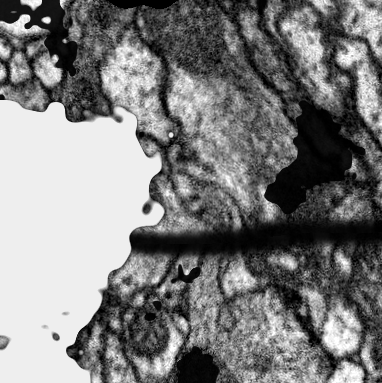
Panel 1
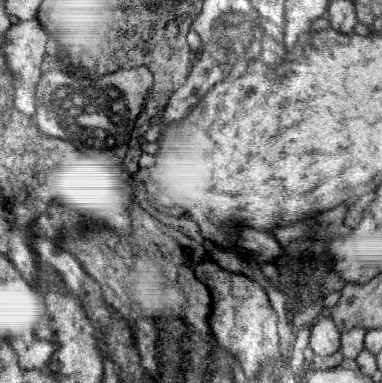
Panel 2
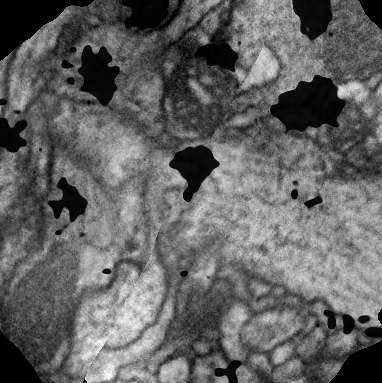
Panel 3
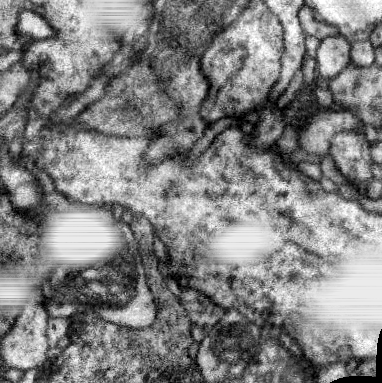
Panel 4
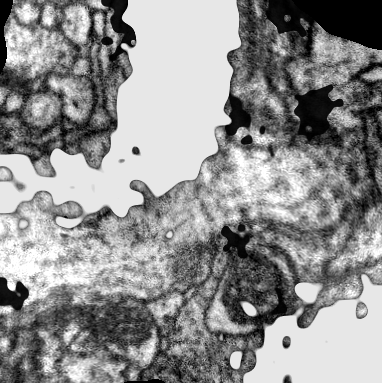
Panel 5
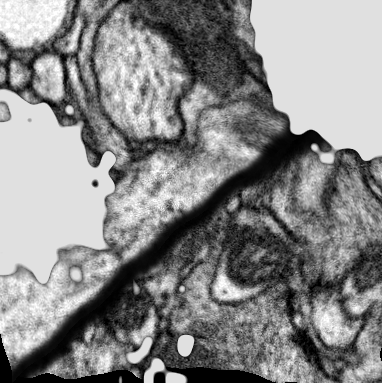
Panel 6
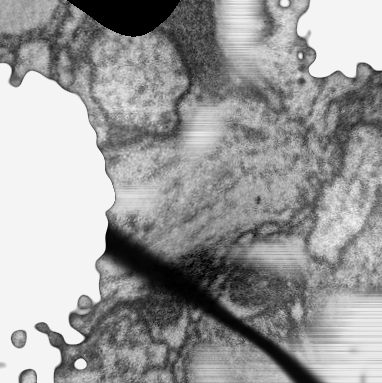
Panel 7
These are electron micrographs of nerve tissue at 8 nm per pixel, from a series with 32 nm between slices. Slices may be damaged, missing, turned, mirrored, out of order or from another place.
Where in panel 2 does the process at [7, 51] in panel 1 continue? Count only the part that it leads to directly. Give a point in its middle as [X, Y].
[365, 361]

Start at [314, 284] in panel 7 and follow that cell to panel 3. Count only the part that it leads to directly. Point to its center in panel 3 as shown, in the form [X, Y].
[126, 61]

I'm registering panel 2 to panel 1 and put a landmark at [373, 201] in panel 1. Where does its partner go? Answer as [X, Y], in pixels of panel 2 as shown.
[9, 213]

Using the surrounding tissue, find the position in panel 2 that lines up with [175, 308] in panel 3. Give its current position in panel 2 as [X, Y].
[281, 292]

